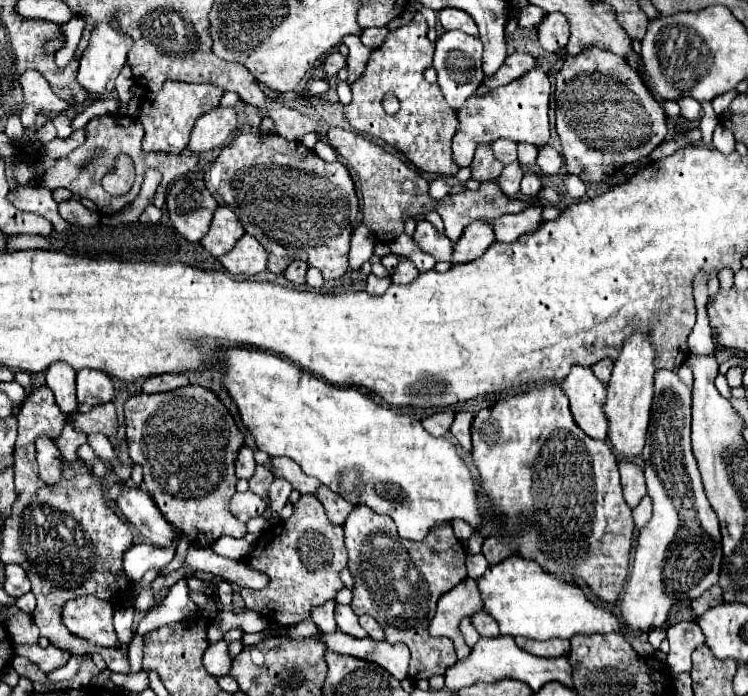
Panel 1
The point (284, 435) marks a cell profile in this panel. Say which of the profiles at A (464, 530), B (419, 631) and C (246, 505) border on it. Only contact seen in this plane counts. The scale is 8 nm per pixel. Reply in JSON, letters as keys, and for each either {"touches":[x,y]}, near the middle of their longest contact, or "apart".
{"A":{"touches":[465,521]},"B":{"touches":[395,523]},"C":"apart"}

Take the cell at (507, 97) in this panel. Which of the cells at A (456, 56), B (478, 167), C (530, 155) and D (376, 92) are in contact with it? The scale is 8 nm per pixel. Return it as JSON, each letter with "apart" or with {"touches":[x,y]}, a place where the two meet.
{"A":{"touches":[464,102]},"B":{"touches":[475,148]},"C":{"touches":[529,143]},"D":{"touches":[451,141]}}

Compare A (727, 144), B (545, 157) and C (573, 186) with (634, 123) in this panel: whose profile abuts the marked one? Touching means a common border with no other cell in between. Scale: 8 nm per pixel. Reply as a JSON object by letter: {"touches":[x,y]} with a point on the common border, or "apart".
{"A":"apart","B":{"touches":[561,157]},"C":{"touches":[575,175]}}

